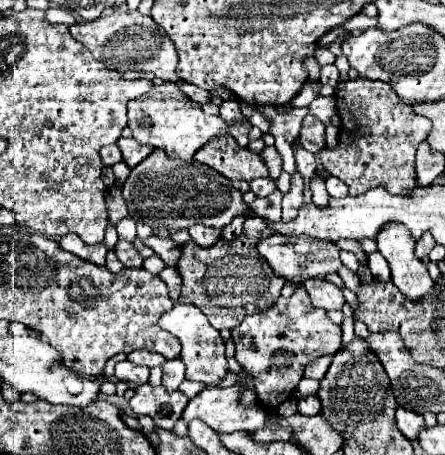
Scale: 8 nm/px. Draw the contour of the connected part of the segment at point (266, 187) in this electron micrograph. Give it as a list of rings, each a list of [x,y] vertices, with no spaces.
[[[267,177],[267,179],[253,179],[253,181],[249,183],[249,187],[251,187],[251,191],[253,191],[257,197],[265,197],[265,195],[269,195],[269,193],[275,189],[275,181],[273,181],[271,177]]]

